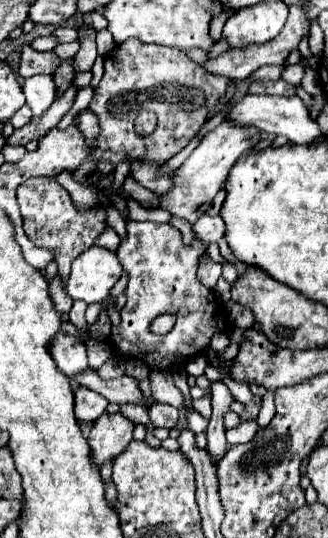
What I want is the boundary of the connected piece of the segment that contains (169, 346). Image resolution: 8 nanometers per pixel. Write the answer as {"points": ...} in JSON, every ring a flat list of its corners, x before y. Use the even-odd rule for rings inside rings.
{"points":[[129,220,127,232,129,232,127,240,123,240,119,250,117,250,117,258,119,258,121,266,129,272,129,284,127,284,127,290,125,290,127,304,121,308,121,324,111,328,109,342,113,344,117,354,121,354,123,358,143,360,151,370,179,368,189,358,193,358,193,354,201,354,209,346,213,334,229,330,229,320,227,320,225,308,209,308,209,302,215,300,213,290,209,290,207,286,201,286,201,282,197,282,197,278,195,278,197,262,201,260,201,254,207,252,207,244,201,242,201,240,193,240,191,244,185,244,181,240,181,232,177,228,173,228,171,224],[165,312,175,314,177,324,169,334,157,336,149,330,149,324,155,316,165,314]]}

